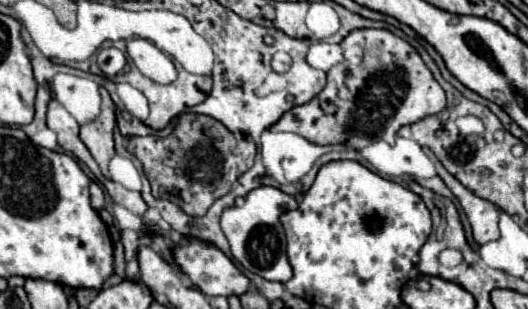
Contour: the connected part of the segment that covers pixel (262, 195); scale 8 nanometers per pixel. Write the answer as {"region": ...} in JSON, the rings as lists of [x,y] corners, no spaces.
{"region":[[[256,187],[252,189],[242,205],[228,207],[222,213],[220,227],[230,243],[230,251],[234,259],[250,273],[256,273],[268,281],[280,281],[286,283],[292,277],[292,267],[286,257],[286,235],[284,227],[280,223],[280,213],[294,209],[296,199],[286,195],[284,191],[276,187]]]}

